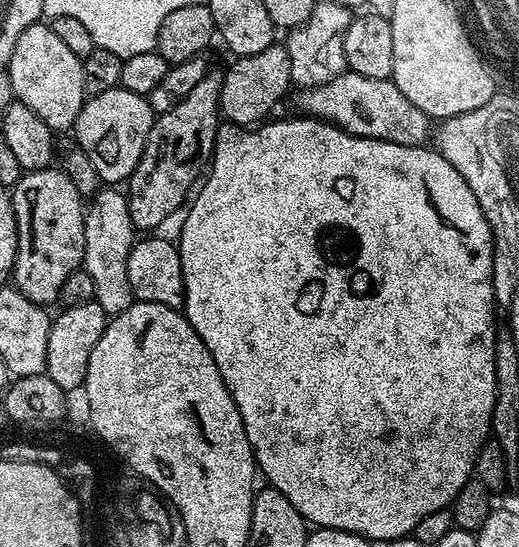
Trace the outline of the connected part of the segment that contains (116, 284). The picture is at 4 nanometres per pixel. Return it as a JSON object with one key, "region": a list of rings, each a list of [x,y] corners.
{"region":[[[102,188],[95,193],[91,202],[84,212],[85,253],[82,270],[89,273],[93,280],[95,302],[109,317],[114,317],[135,301],[132,285],[129,284],[128,257],[137,239],[137,229],[132,225],[126,194],[122,190]]]}

